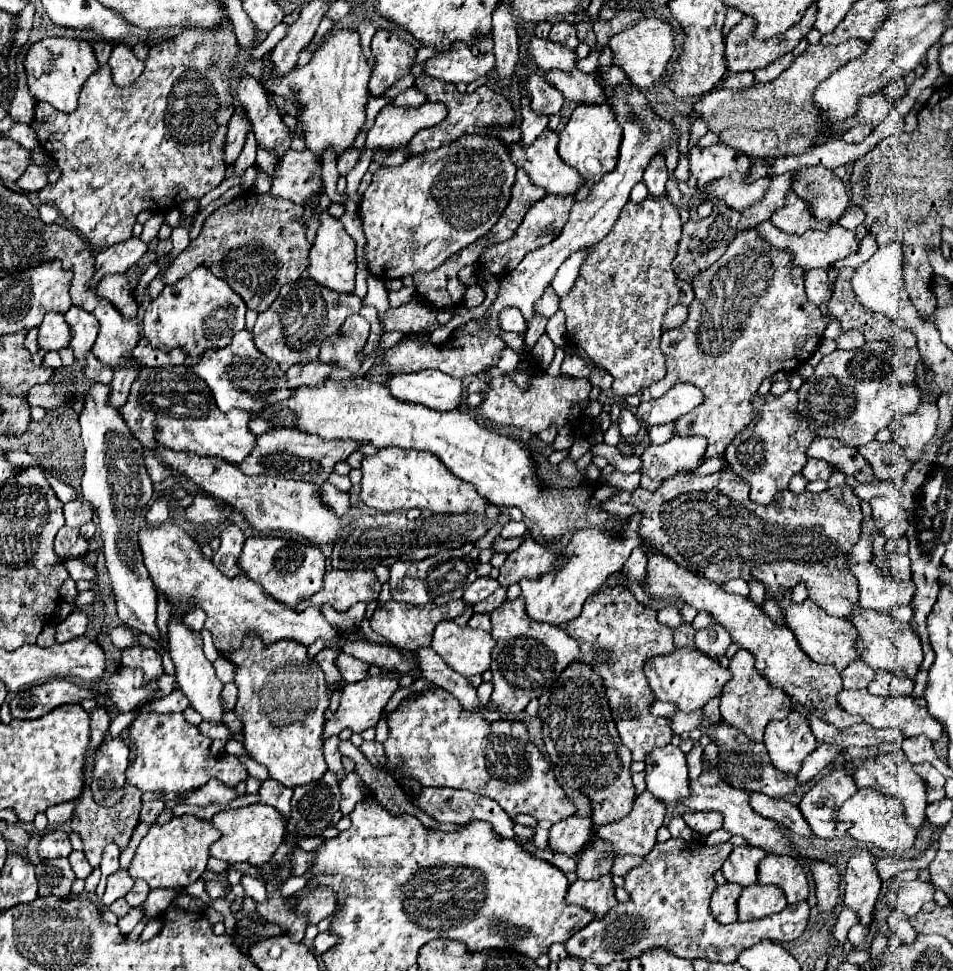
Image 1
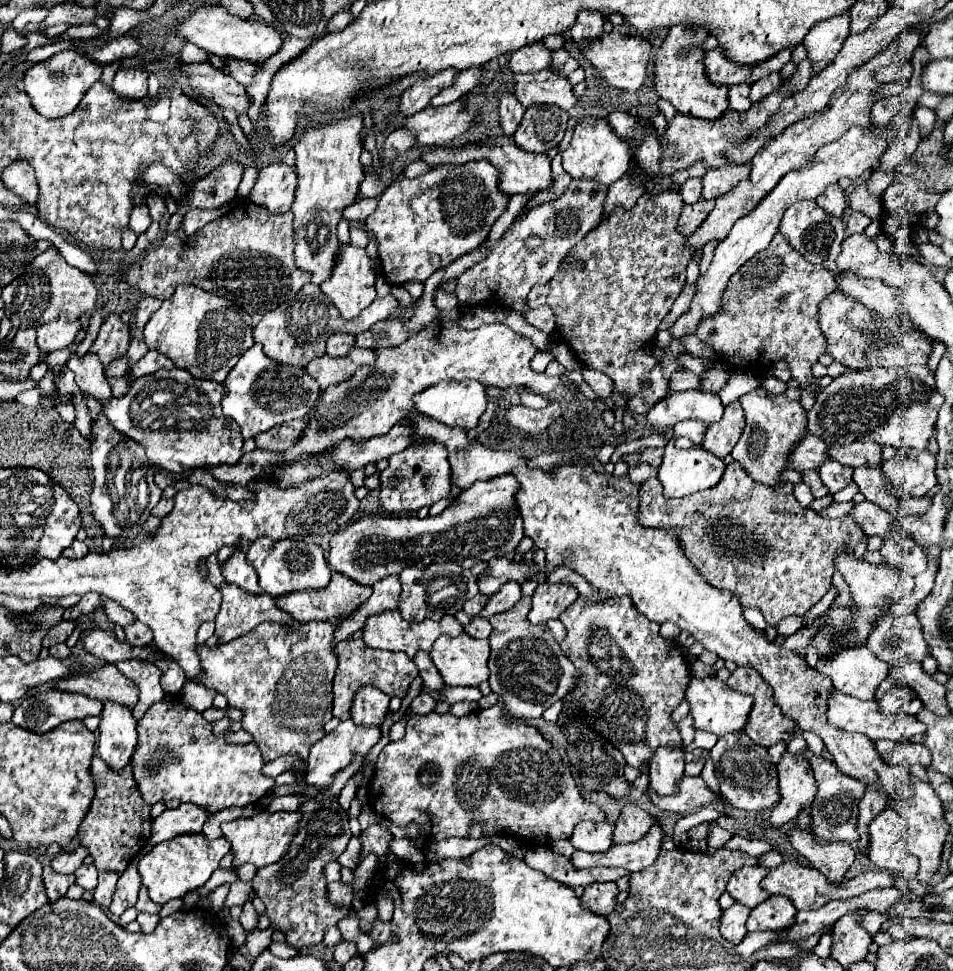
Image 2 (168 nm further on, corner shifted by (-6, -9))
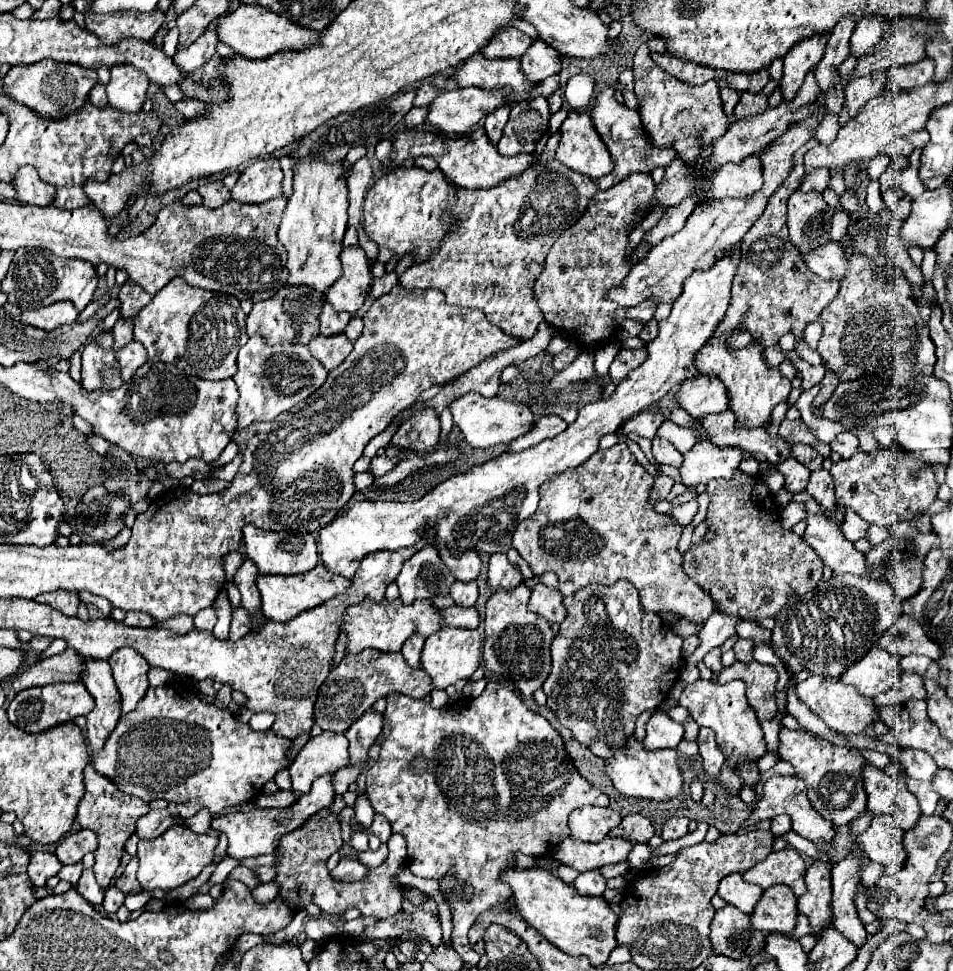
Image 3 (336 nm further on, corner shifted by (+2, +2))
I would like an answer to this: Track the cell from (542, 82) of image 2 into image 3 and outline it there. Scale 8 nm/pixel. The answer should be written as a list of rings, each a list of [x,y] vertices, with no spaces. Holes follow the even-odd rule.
[[[483,54],[471,56],[459,70],[457,70],[457,82],[461,88],[477,86],[483,90],[499,90],[507,88],[511,100],[519,100],[519,96],[527,96],[531,88],[537,88],[537,84],[531,84],[527,76],[523,76],[519,60],[489,60]]]

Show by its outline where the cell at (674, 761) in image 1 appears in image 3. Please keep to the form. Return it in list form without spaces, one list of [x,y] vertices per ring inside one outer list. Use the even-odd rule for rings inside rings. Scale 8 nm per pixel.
[[[659,710],[651,716],[645,730],[647,730],[647,736],[643,740],[643,746],[647,750],[677,748],[677,744],[683,738],[683,726]]]

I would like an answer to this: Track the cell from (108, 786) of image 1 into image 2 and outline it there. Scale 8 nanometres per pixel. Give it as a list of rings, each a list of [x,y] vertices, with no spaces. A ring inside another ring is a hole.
[[[103,701],[97,755],[111,769],[117,769],[129,763],[133,749],[137,745],[135,727],[137,727],[137,721],[133,719],[129,707],[115,701]]]

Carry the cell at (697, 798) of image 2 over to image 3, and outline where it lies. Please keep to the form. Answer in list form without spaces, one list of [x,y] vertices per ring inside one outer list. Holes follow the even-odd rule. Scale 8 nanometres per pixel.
[[[629,738],[623,750],[613,752],[613,758],[607,760],[607,774],[613,786],[621,794],[643,798],[643,800],[655,800],[655,802],[673,800],[675,796],[679,796],[681,786],[683,786],[683,772],[679,766],[679,754],[675,750],[647,752],[643,744],[633,738]]]

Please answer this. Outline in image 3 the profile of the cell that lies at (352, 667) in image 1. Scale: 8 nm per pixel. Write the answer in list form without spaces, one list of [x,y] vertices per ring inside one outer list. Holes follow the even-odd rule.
[[[369,708],[359,720],[355,720],[355,724],[351,724],[351,728],[345,732],[349,740],[351,764],[365,766],[369,746],[375,742],[381,728],[383,728],[383,716],[373,708]]]

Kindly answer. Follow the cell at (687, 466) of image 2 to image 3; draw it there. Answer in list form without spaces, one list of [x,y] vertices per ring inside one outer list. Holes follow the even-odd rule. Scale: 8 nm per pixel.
[[[699,440],[683,454],[683,462],[679,466],[681,482],[695,486],[707,484],[713,478],[731,478],[741,458],[739,448],[715,448],[707,440]]]

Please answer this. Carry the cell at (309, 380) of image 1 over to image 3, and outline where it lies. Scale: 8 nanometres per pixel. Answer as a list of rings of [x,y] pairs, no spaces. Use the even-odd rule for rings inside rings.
[[[335,334],[335,336],[317,336],[309,342],[311,354],[323,364],[323,368],[335,370],[345,356],[349,356],[353,348],[353,342],[345,334]]]

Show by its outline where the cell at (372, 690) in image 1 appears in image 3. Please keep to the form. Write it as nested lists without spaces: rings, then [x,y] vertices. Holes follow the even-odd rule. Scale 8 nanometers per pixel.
[[[323,732],[319,736],[311,736],[289,766],[293,792],[309,792],[315,778],[335,772],[349,762],[349,742],[345,734]]]

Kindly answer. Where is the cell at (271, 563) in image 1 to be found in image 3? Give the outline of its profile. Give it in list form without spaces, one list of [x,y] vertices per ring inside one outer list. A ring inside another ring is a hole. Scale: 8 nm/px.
[[[247,524],[243,528],[243,548],[247,558],[251,558],[259,574],[301,574],[309,572],[317,566],[317,546],[315,538],[309,532],[267,532],[261,528],[255,528],[253,524]]]

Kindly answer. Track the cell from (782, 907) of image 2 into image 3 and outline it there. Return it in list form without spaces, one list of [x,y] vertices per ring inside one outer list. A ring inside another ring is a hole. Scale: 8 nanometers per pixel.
[[[771,886],[763,892],[755,912],[751,912],[751,926],[761,930],[765,936],[767,932],[791,932],[797,922],[797,898],[793,896],[791,888],[787,886]],[[777,928],[777,930],[765,930]]]

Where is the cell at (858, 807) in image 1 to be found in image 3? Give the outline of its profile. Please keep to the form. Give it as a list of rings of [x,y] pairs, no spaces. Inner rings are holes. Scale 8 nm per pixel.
[[[875,816],[871,826],[859,836],[859,844],[869,860],[885,866],[885,874],[889,876],[897,874],[907,860],[903,832],[895,828],[891,816]]]

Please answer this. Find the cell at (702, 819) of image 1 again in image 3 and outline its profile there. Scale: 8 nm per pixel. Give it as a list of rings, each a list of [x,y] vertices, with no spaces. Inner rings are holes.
[[[681,816],[681,818],[669,818],[663,826],[663,840],[675,840],[675,838],[681,838],[687,834],[687,828],[689,828],[689,818]]]

